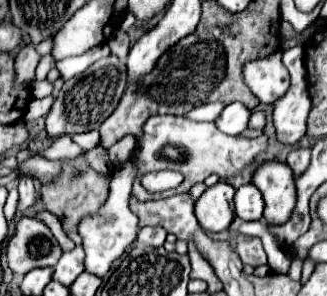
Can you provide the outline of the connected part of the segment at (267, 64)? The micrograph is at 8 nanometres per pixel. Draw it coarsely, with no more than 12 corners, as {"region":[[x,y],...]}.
{"region":[[281,51],[245,63],[243,81],[261,103],[290,86]]}

